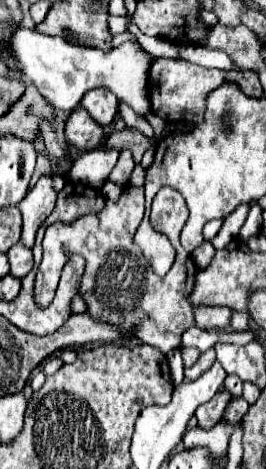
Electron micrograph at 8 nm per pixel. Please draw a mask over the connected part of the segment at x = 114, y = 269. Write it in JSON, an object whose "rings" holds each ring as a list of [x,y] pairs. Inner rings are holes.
{"rings":[[[127,186],[117,202],[107,200],[105,208],[99,214],[89,214],[77,218],[71,224],[55,222],[47,226],[43,238],[43,256],[35,278],[35,298],[39,306],[47,306],[53,300],[60,273],[70,254],[81,254],[87,260],[87,268],[81,280],[81,296],[87,300],[89,314],[95,320],[111,322],[121,330],[135,328],[135,336],[169,352],[179,348],[181,334],[195,324],[193,308],[187,298],[187,272],[193,270],[190,254],[182,248],[180,232],[185,225],[189,212],[186,202],[171,186],[163,186],[151,204],[151,224],[157,232],[165,234],[176,249],[176,258],[171,270],[161,278],[157,276],[139,248],[133,244],[133,234],[142,221],[145,212],[144,187]],[[149,320],[151,324],[141,324]]]}

